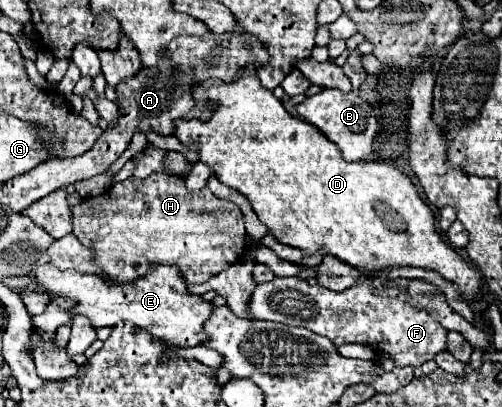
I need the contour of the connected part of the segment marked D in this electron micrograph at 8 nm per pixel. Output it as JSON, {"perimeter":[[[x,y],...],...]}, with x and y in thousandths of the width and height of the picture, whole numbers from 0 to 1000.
{"perimeter":[[[504,167],[488,172],[488,182],[484,182],[472,201],[464,201],[464,206],[448,206],[448,201],[440,201],[440,197],[412,197],[412,201],[400,201],[400,206],[384,221],[384,236],[388,236],[392,246],[428,246],[428,251],[436,251],[436,260],[428,265],[424,290],[420,290],[416,300],[353,295],[353,324],[349,324],[353,344],[357,344],[365,359],[373,359],[373,364],[392,369],[392,373],[396,373],[396,393],[408,398],[412,408],[420,408],[424,423],[428,423],[428,432],[432,432],[448,457],[468,462],[468,467],[480,472],[480,477],[500,496],[500,506],[504,506],[508,526],[516,531],[516,541],[536,560],[536,575],[544,575],[556,595],[564,595],[564,600],[572,600],[572,604],[584,604],[584,609],[596,609],[596,614],[608,614],[616,629],[635,624],[635,619],[659,624],[659,629],[675,634],[679,644],[687,644],[687,649],[695,649],[695,654],[707,654],[707,658],[715,658],[715,663],[735,663],[735,668],[763,668],[763,663],[779,663],[779,658],[791,658],[791,654],[831,654],[831,658],[867,663],[867,668],[875,668],[886,688],[894,688],[894,693],[902,693],[902,698],[914,703],[914,737],[922,737],[922,742],[942,742],[942,737],[958,722],[958,673],[954,673],[954,663],[950,663],[938,644],[922,639],[890,595],[882,595],[878,575],[875,575],[871,560],[867,560],[867,531],[863,531],[859,511],[835,486],[835,472],[831,472],[827,452],[823,452],[803,423],[795,423],[787,408],[779,408],[779,403],[771,403],[771,398],[703,398],[703,403],[687,398],[683,383],[679,383],[679,373],[675,373],[675,364],[671,364],[659,344],[651,344],[624,305],[616,305],[616,300],[608,300],[608,295],[596,295],[596,290],[584,290],[580,280],[568,275],[560,246],[552,246],[552,241],[544,236],[544,226],[528,221],[528,216],[516,206],[512,182],[508,182]]]}

